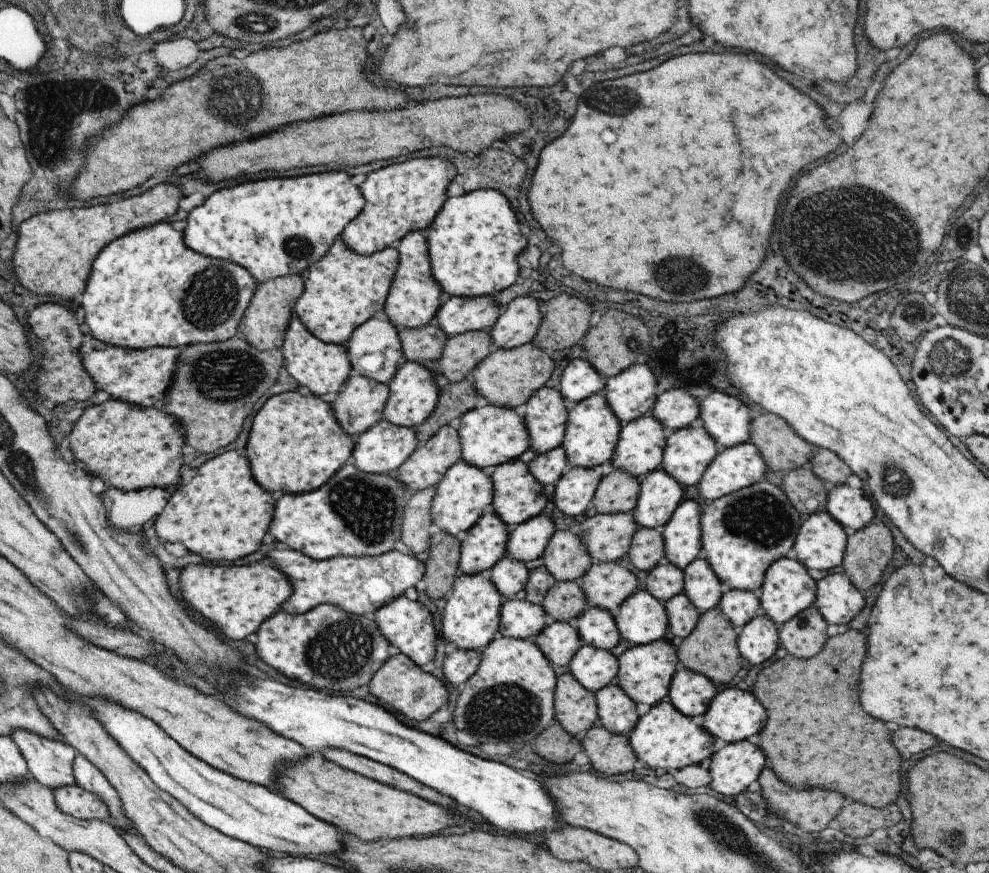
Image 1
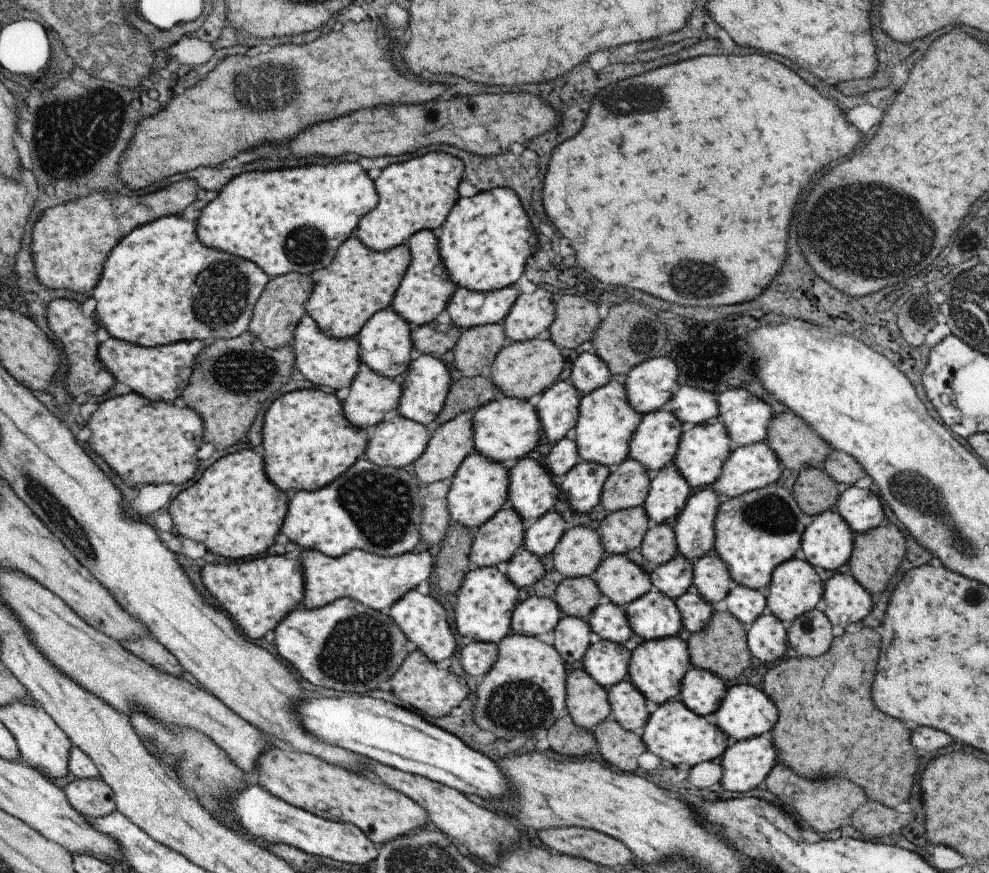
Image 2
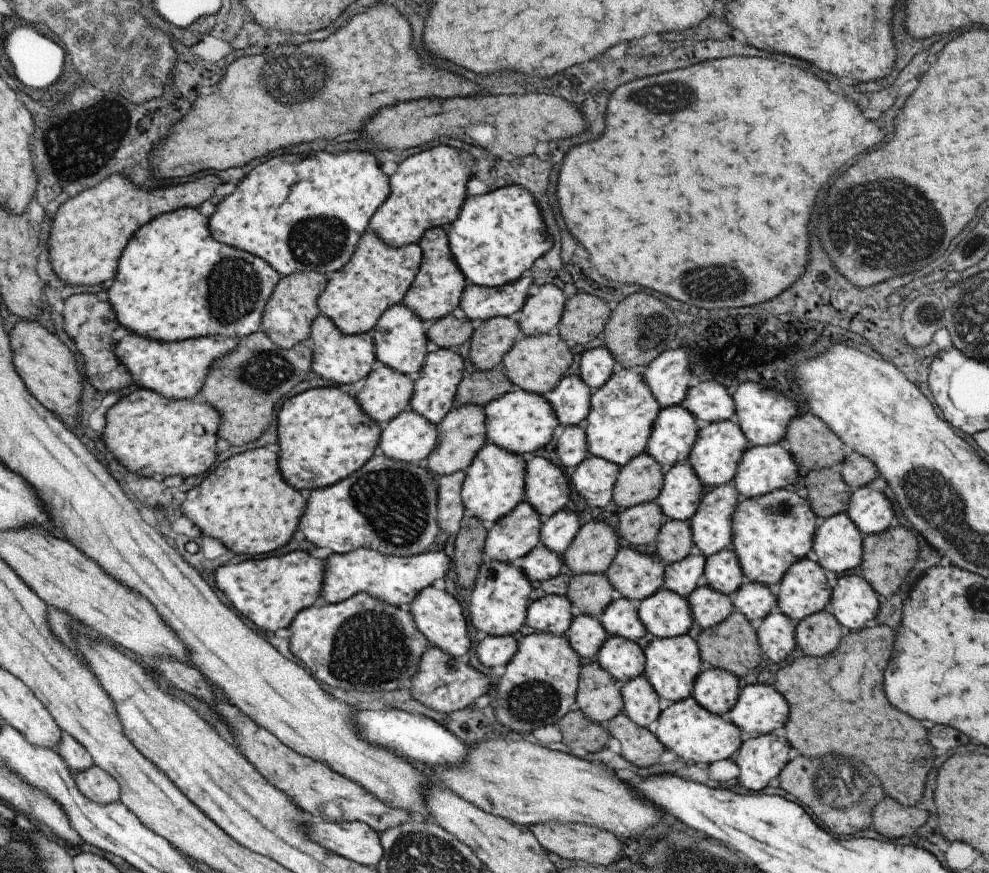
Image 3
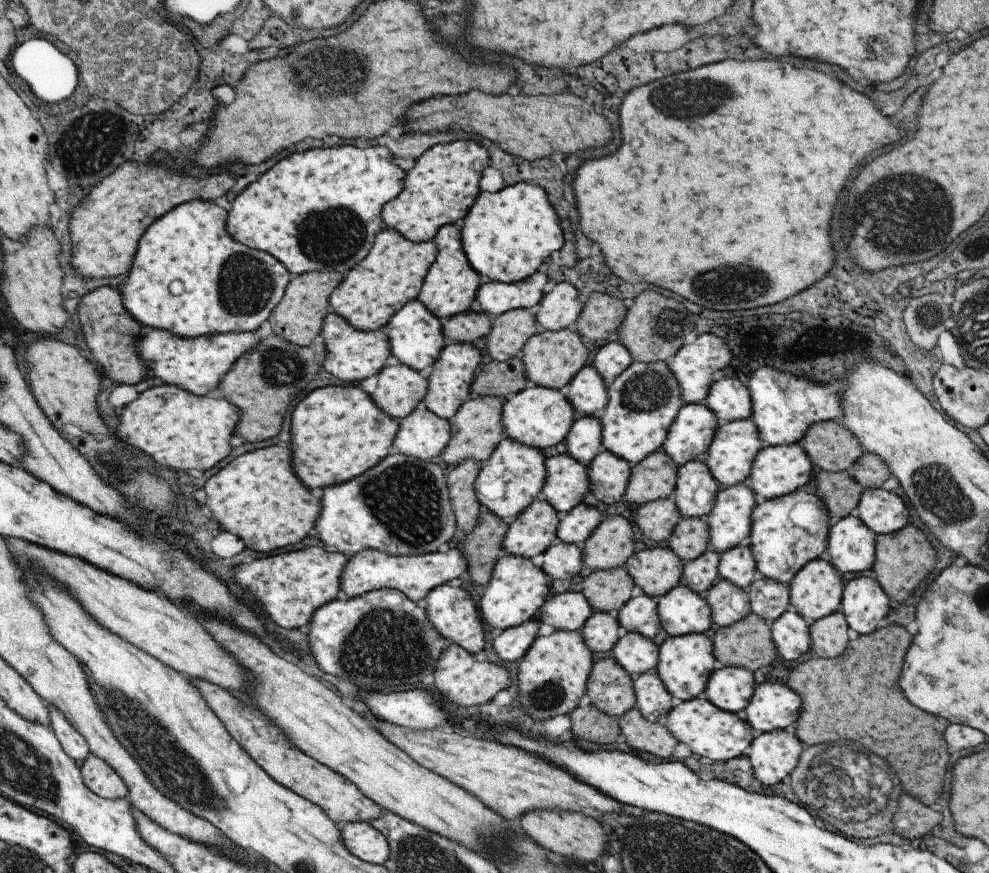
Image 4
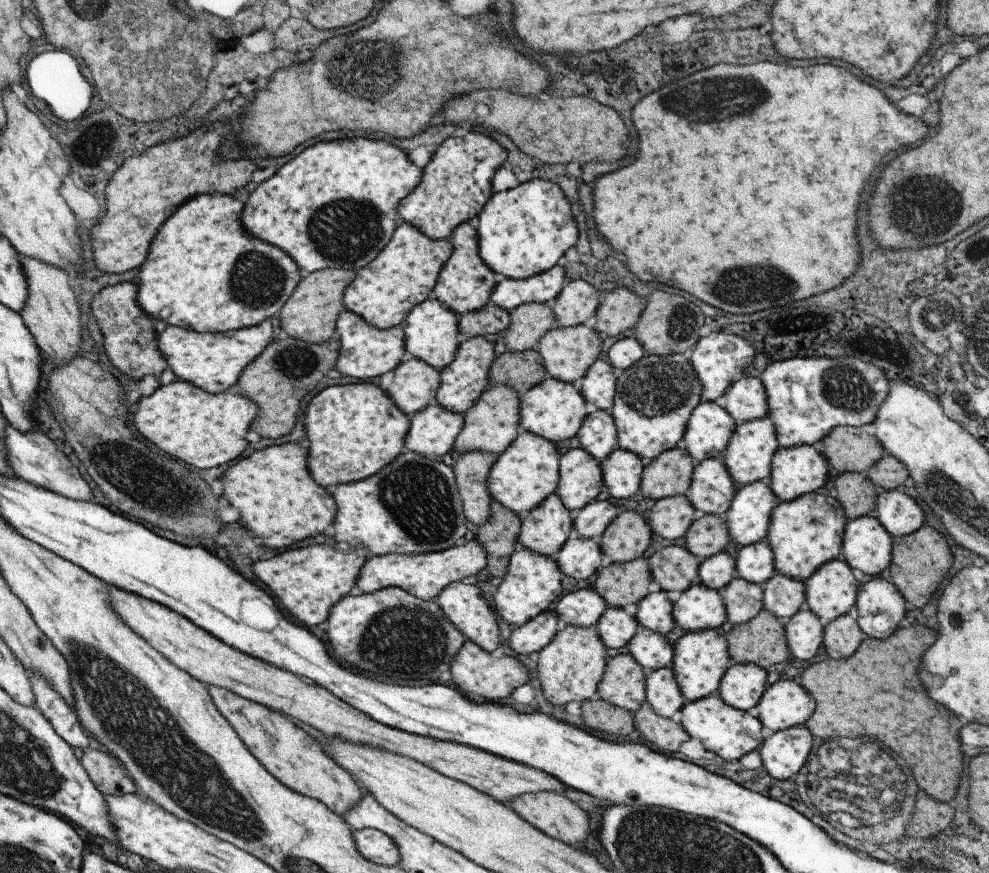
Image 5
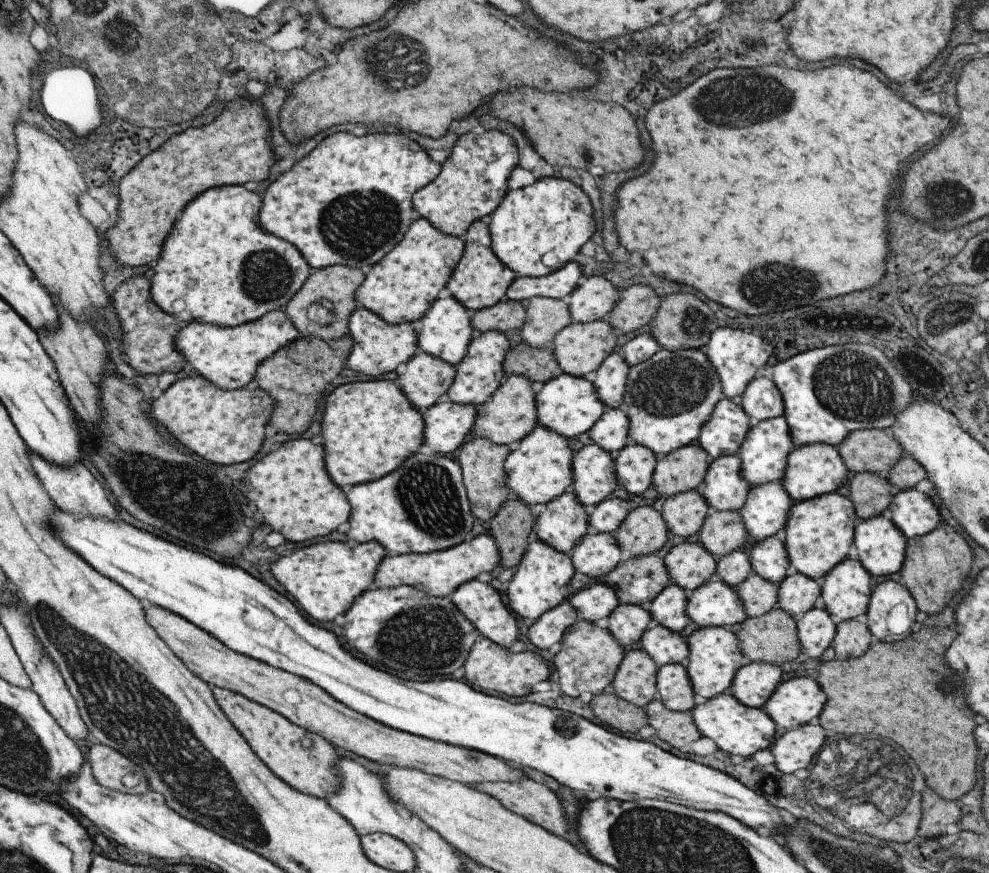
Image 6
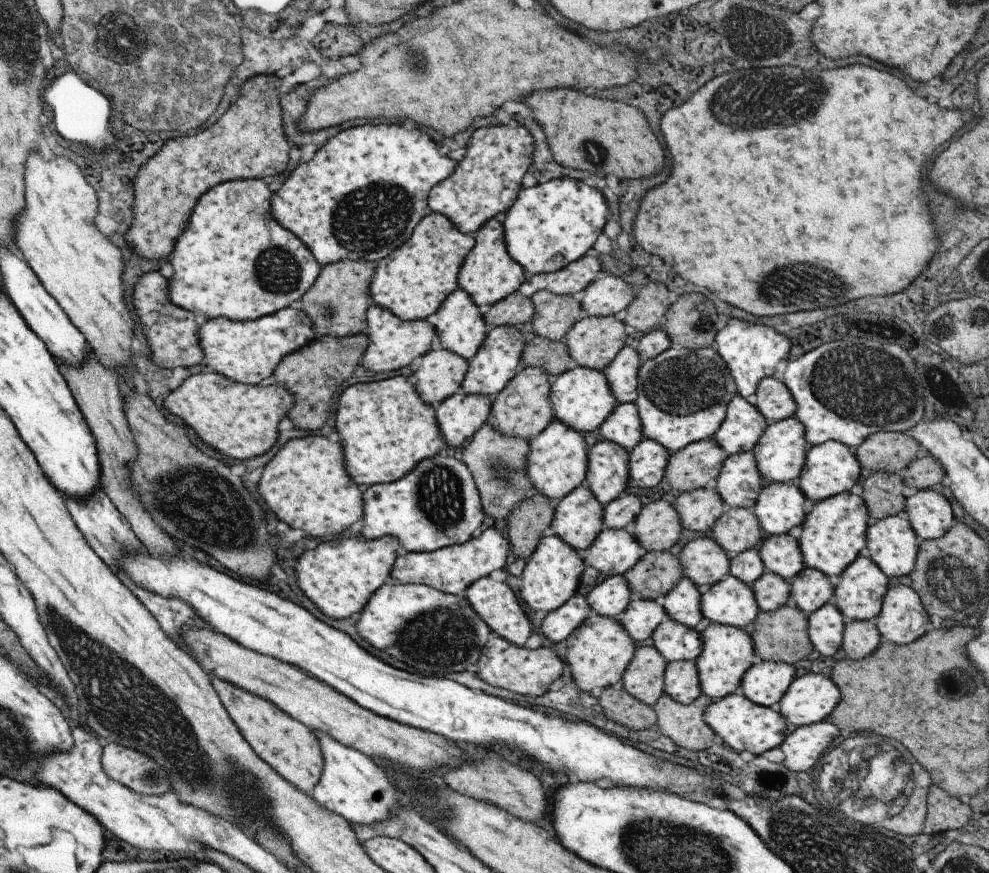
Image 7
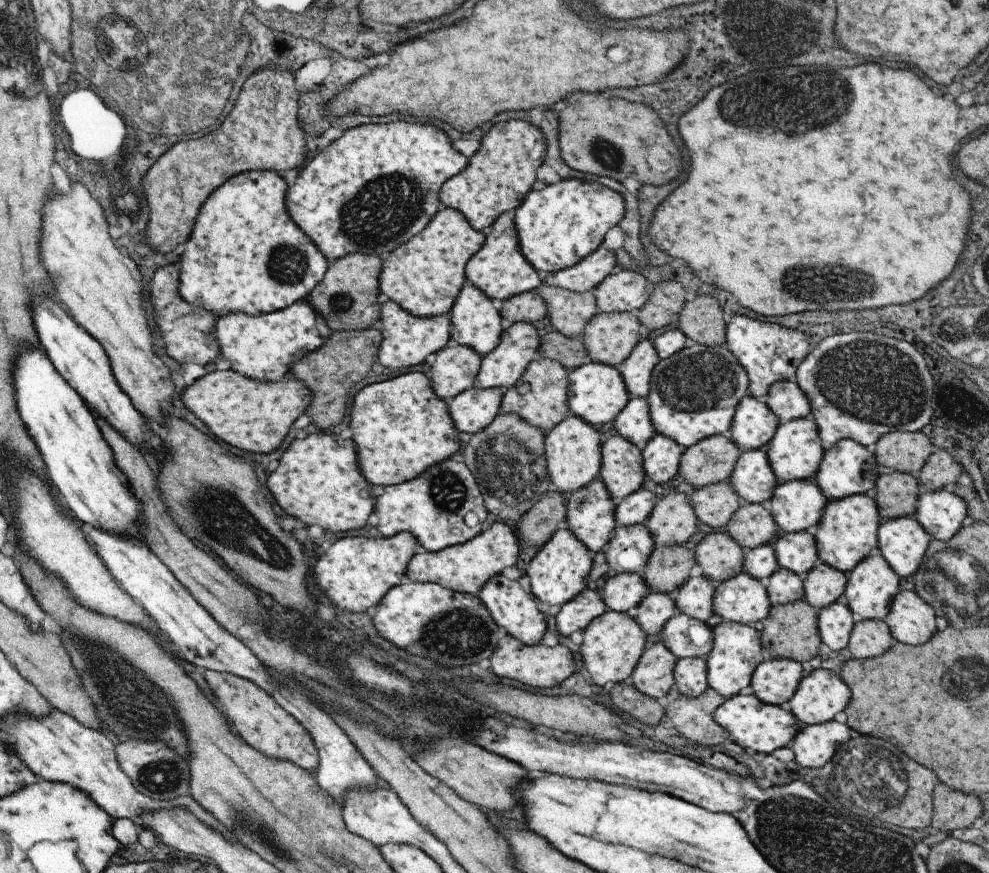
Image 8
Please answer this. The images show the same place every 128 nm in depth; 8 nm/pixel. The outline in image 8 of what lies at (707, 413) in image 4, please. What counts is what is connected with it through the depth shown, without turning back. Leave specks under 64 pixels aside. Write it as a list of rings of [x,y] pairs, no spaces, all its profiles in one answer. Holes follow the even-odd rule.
[[[747,394],[735,406],[731,428],[726,435],[741,452],[761,449],[775,434],[778,423],[765,403]]]

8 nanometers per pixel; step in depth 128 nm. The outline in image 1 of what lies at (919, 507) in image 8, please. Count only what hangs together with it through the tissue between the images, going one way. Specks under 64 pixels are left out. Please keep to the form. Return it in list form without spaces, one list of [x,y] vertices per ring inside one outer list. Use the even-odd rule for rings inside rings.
[[[830,486],[823,510],[848,533],[861,530],[875,518],[871,503],[863,492],[849,486]]]

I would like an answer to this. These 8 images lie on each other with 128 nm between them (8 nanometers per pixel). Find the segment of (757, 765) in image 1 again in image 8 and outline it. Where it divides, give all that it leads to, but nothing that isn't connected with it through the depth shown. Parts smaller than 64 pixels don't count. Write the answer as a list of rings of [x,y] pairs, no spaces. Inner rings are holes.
[[[834,720],[800,728],[789,744],[793,761],[801,768],[819,768],[831,760],[835,748],[849,740],[850,728]]]

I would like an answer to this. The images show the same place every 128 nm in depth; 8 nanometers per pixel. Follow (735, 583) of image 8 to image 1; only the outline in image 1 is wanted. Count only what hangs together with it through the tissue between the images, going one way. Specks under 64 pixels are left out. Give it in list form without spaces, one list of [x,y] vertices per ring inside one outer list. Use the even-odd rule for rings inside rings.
[[[637,590],[625,598],[613,613],[619,638],[635,645],[663,639],[669,630],[663,605],[645,590]]]

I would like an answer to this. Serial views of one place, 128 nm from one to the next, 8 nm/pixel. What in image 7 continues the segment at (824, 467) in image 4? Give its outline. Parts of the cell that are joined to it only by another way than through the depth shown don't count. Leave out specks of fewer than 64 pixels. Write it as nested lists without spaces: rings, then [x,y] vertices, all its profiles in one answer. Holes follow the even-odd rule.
[[[879,431],[870,434],[853,449],[863,473],[881,471],[900,473],[922,454],[922,449],[909,434]]]

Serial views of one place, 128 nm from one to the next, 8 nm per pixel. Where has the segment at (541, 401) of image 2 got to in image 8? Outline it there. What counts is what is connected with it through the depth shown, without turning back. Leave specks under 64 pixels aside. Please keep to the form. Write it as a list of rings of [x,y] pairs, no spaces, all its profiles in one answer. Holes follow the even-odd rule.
[[[642,338],[635,344],[631,354],[616,366],[629,397],[644,398],[649,394],[649,386],[652,383],[651,372],[653,366],[657,366],[657,362],[659,356],[655,352],[653,340]]]

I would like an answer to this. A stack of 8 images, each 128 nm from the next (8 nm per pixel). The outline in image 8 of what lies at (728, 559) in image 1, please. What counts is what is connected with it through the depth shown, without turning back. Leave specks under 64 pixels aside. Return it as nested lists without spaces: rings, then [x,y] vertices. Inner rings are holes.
[[[867,495],[828,500],[813,536],[818,559],[839,572],[851,572],[869,554],[871,548],[877,546],[877,528],[881,521],[874,498]]]

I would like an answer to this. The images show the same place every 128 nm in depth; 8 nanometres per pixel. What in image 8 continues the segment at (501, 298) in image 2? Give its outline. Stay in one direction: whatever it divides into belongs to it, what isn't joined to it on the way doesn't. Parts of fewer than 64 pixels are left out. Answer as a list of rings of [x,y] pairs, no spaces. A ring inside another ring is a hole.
[[[599,247],[569,268],[559,272],[542,274],[543,284],[565,288],[573,292],[594,289],[615,266],[615,255],[611,250]]]

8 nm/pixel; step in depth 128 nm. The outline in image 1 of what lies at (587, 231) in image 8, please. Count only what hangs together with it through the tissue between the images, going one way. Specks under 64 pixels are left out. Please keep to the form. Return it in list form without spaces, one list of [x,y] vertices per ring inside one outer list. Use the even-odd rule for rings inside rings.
[[[479,189],[460,197],[447,197],[427,230],[429,232],[425,234],[425,244],[427,244],[431,276],[439,284],[445,297],[471,298],[495,295],[515,282],[519,272],[519,266],[515,260],[525,246],[525,238],[519,232],[515,214],[511,212],[507,198],[499,190]]]

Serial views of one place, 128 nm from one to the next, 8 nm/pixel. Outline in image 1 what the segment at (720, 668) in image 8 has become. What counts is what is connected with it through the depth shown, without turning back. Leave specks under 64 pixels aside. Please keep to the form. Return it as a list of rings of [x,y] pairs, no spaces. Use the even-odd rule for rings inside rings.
[[[659,639],[644,645],[633,645],[616,658],[617,676],[614,682],[635,704],[641,702],[653,706],[667,696],[678,660],[676,648],[669,642]]]

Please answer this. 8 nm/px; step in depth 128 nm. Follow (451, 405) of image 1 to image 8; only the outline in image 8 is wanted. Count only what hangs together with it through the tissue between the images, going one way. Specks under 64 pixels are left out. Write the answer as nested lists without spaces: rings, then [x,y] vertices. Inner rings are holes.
[[[556,331],[545,334],[540,340],[538,354],[549,360],[557,360],[567,370],[581,365],[583,358],[590,360],[579,337],[566,337]]]

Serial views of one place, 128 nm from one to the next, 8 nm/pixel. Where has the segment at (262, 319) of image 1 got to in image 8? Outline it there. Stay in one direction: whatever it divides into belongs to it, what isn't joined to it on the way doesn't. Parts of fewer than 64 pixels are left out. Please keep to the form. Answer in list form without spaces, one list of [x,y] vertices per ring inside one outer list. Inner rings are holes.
[[[346,254],[330,261],[323,278],[310,291],[307,299],[332,331],[353,331],[377,327],[382,293],[379,272],[383,257],[375,254]]]

